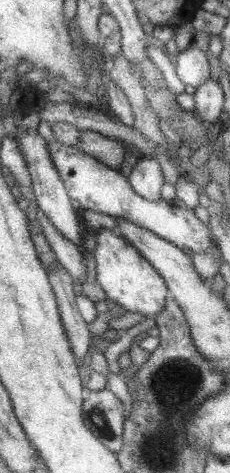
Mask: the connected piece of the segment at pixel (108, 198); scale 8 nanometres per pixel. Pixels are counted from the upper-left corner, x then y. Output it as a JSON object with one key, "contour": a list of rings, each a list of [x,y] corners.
{"contour":[[[57,141],[47,142],[47,152],[53,167],[64,183],[67,195],[78,202],[80,211],[89,209],[113,218],[126,219],[132,224],[152,231],[161,239],[188,253],[208,253],[212,249],[212,235],[209,229],[195,217],[193,210],[181,209],[173,201],[161,198],[159,201],[143,199],[131,189],[127,178],[123,177],[118,170],[107,167],[74,146],[63,145]]]}

